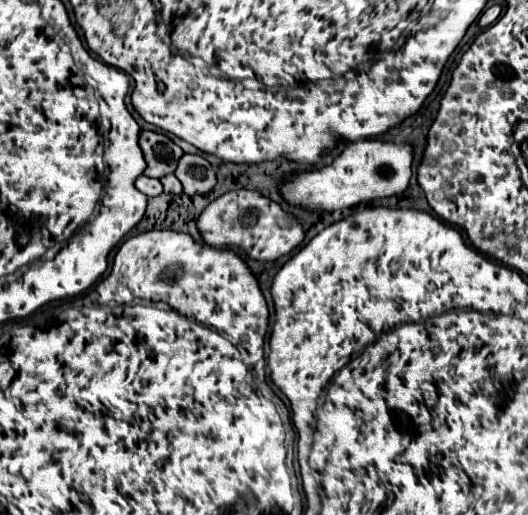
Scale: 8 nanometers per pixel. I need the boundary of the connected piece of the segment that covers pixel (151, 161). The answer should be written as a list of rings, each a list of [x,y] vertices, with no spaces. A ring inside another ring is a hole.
[[[141,131],[139,133],[139,147],[143,149],[147,169],[143,175],[147,177],[163,177],[175,171],[179,157],[183,155],[181,147],[177,147],[167,135],[155,131]]]

